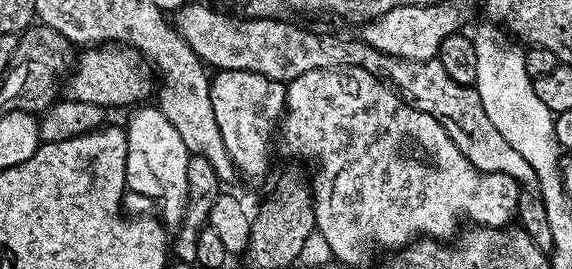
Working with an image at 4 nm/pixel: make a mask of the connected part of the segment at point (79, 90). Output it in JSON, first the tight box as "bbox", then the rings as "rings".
{"bbox":[68,44,154,108],"rings":[[[101,44],[96,48],[82,49],[80,53],[81,59],[78,60],[77,67],[69,78],[68,97],[72,101],[106,108],[112,108],[112,106],[133,108],[144,103],[149,93],[149,97],[154,93],[154,75],[146,59],[142,58],[136,50],[120,44]]]}

